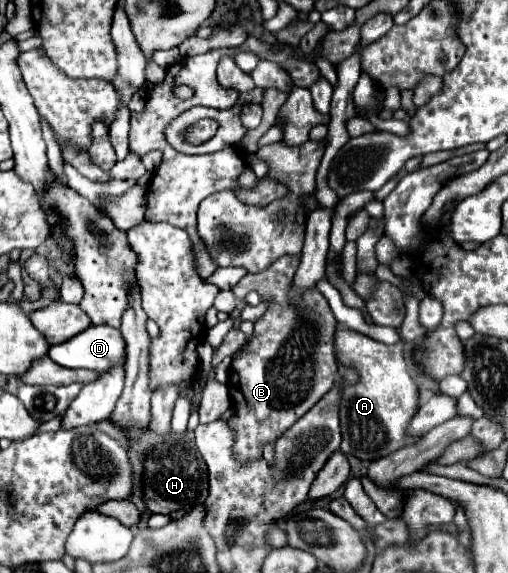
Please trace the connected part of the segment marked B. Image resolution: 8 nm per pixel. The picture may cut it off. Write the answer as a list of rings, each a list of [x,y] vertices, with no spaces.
[[[281,256],[267,270],[247,274],[232,289],[238,300],[254,290],[263,300],[271,300],[269,310],[255,322],[255,336],[245,346],[243,354],[233,360],[229,374],[229,394],[233,402],[233,416],[229,426],[237,432],[237,458],[253,460],[263,456],[263,444],[275,442],[287,428],[291,428],[307,410],[315,406],[337,380],[337,358],[333,350],[333,334],[337,320],[321,292],[309,290],[297,306],[291,308],[287,290],[299,266],[299,256]]]

